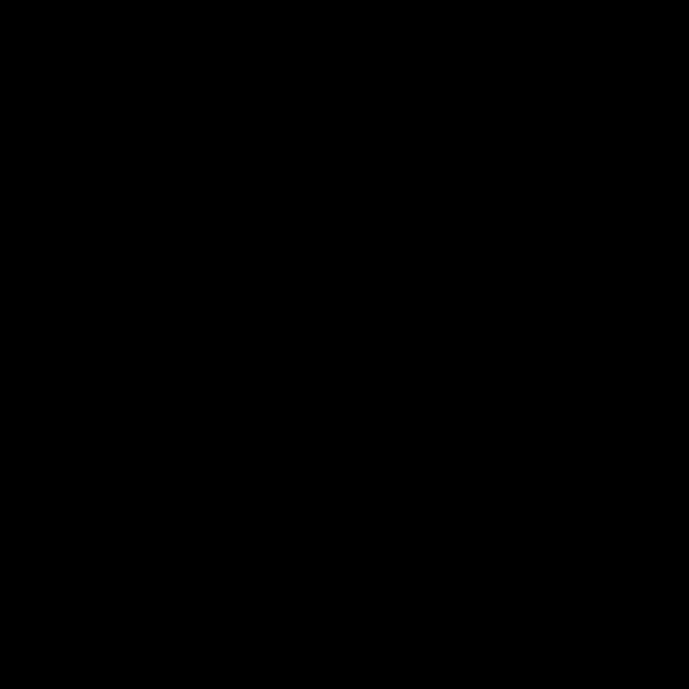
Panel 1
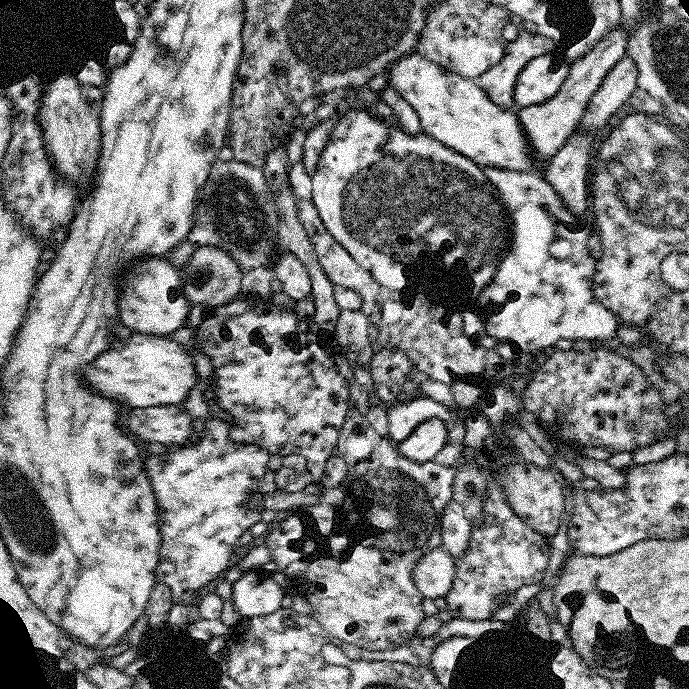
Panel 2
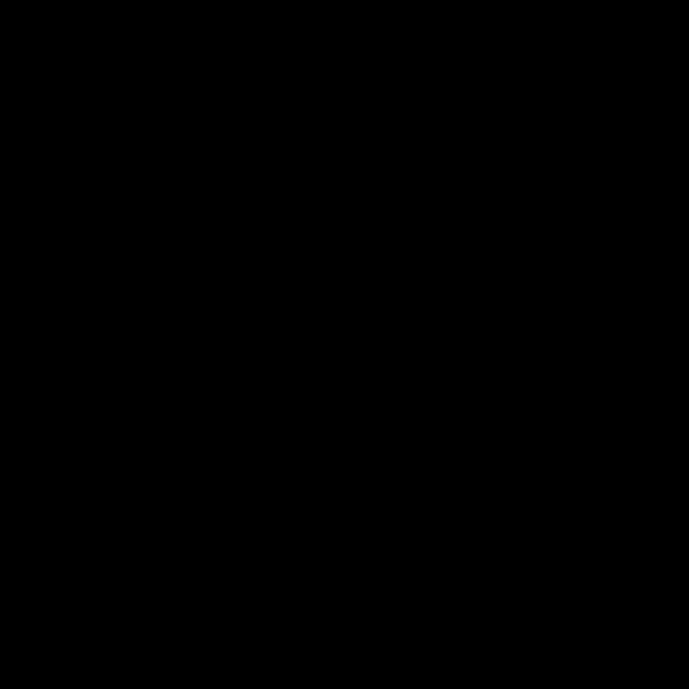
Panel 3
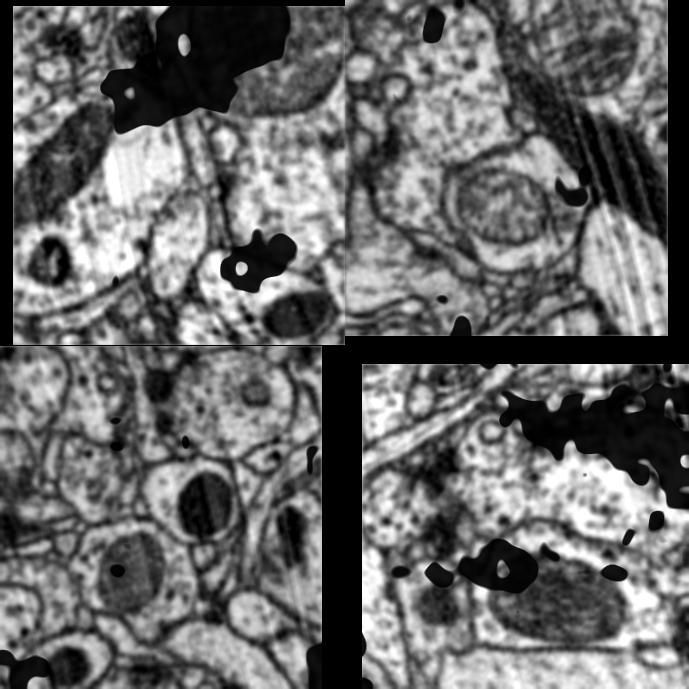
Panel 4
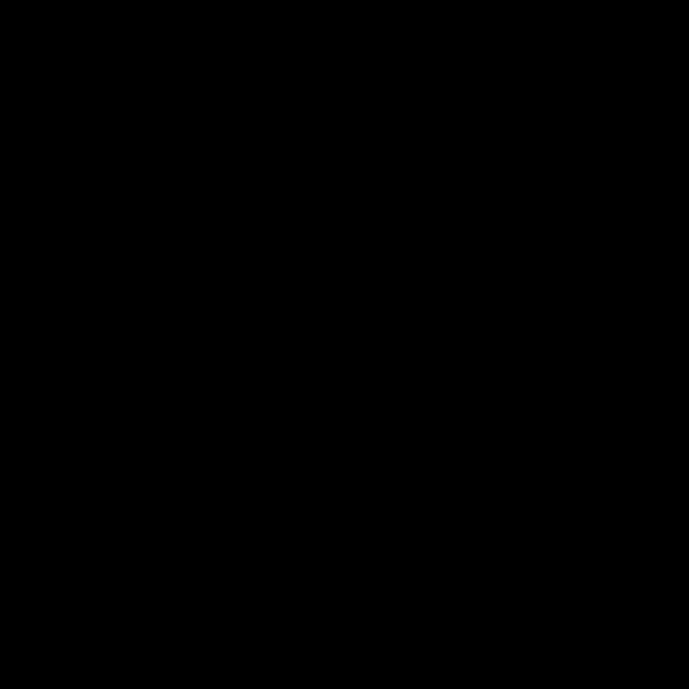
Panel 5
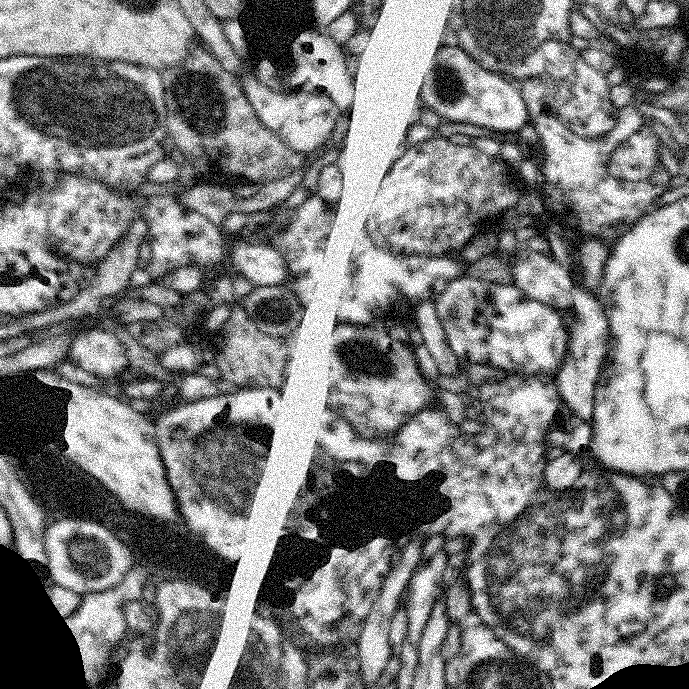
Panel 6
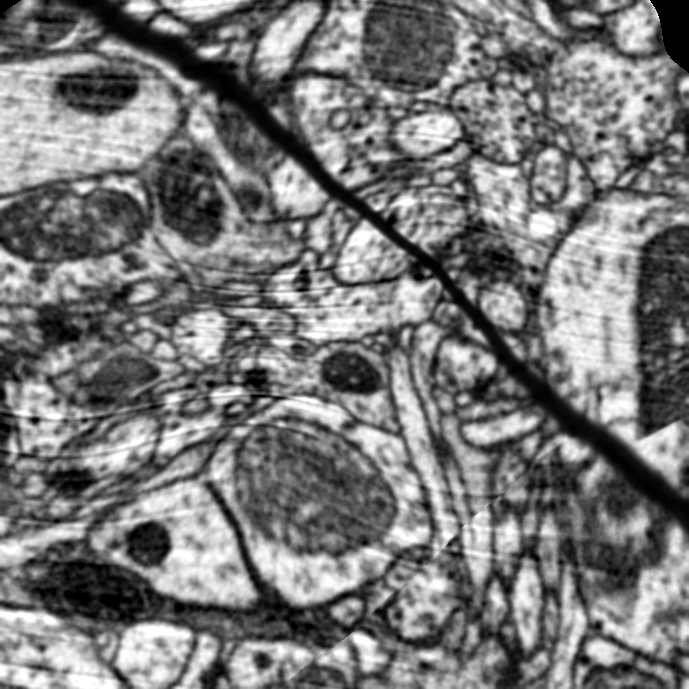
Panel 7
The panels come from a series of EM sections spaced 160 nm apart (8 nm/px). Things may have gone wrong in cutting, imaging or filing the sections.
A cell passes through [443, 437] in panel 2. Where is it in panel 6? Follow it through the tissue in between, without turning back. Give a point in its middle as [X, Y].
[431, 194]

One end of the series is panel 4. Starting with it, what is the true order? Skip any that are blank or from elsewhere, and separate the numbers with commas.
4, 6, 7, 2

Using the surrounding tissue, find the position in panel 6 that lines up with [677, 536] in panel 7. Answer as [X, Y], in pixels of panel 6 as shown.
[600, 549]

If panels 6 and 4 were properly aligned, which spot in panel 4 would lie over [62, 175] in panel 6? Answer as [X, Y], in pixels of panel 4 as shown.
[593, 529]

